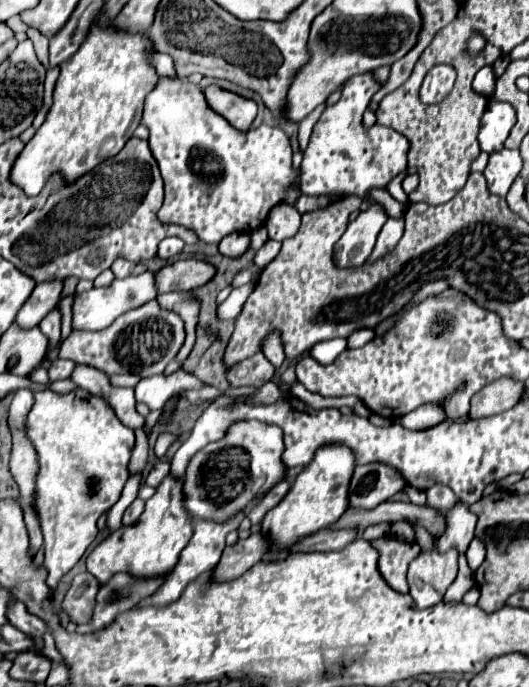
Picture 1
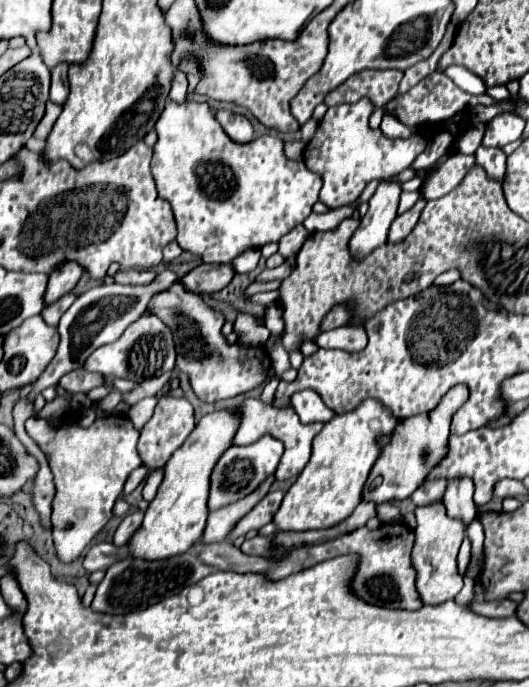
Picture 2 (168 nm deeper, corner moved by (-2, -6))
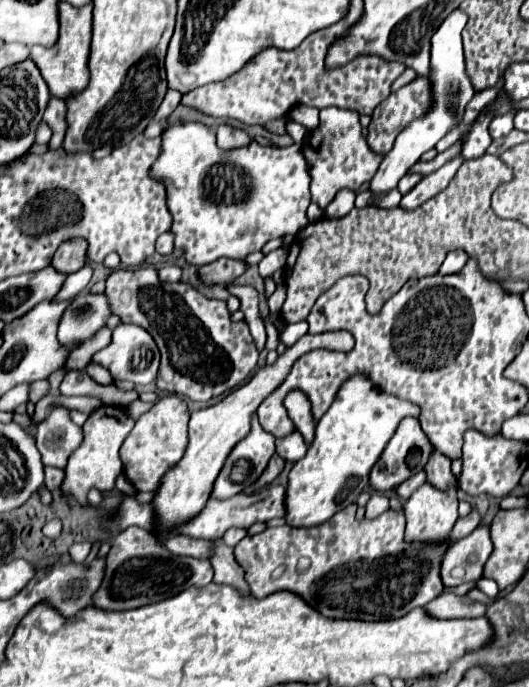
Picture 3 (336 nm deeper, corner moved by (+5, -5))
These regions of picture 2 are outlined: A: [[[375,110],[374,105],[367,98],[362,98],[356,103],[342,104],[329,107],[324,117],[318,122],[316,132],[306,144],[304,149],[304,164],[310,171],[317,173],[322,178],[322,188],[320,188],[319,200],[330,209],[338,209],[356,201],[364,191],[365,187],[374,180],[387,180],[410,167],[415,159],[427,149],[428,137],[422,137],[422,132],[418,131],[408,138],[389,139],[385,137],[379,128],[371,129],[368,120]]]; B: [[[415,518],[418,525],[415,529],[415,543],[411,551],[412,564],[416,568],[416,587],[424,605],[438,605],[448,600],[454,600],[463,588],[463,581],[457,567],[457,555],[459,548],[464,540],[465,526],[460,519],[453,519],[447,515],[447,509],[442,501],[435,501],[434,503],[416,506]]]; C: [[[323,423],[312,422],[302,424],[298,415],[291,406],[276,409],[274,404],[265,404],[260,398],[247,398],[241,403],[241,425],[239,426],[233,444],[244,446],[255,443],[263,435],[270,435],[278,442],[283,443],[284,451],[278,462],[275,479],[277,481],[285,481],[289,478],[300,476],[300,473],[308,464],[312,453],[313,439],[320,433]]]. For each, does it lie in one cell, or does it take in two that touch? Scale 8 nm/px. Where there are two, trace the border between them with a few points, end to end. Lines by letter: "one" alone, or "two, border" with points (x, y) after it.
A: one
B: one
C: one

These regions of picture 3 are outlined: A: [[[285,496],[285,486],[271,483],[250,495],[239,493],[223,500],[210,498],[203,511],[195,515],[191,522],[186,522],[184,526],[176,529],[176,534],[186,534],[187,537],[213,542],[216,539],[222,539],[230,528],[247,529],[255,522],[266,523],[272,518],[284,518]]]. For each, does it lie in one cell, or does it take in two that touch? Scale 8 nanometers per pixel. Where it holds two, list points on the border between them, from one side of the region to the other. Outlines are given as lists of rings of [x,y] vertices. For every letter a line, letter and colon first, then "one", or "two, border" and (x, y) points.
A: one

